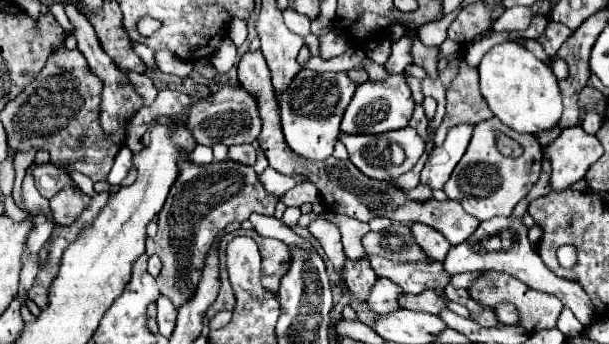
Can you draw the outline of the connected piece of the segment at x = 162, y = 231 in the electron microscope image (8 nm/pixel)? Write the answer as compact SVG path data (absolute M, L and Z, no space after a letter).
M223 160L223 162L211 162L211 164L191 164L191 162L179 162L179 178L173 182L167 202L163 210L157 216L157 234L155 234L155 254L161 258L161 274L157 276L157 286L163 296L167 296L175 308L183 306L187 302L197 286L199 278L203 274L203 262L207 260L209 246L213 244L213 238L217 236L219 230L223 230L231 222L243 222L249 218L251 212L257 214L267 214L273 216L275 212L277 198L265 190L265 186L259 180L259 174L253 170L253 166L243 166L233 160Z

